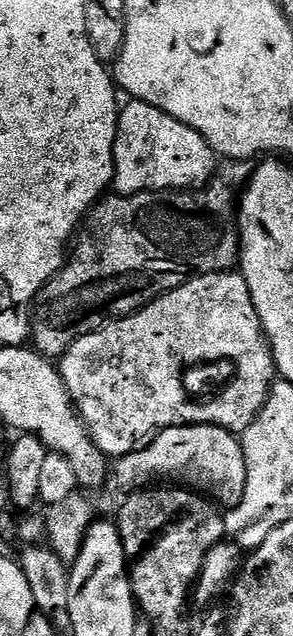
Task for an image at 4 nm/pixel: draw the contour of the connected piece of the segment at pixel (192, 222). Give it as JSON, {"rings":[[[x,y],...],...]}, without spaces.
{"rings":[[[211,181],[205,187],[184,191],[141,191],[138,195],[110,193],[95,203],[66,264],[42,286],[42,292],[32,304],[30,339],[33,350],[51,361],[57,360],[80,337],[91,335],[115,319],[125,319],[141,307],[147,307],[153,299],[175,291],[186,282],[188,273],[211,275],[217,271],[234,271],[240,263],[236,191],[234,195],[228,184],[218,182]]]}

